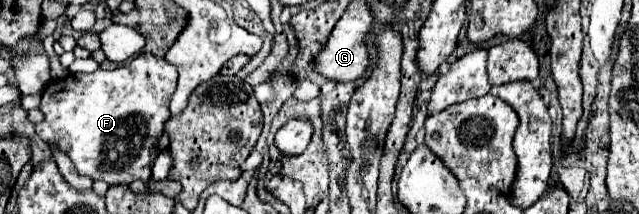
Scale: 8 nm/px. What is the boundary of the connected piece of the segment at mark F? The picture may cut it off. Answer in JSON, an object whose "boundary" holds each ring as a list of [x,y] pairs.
{"boundary":[[[141,53],[113,71],[97,69],[89,75],[69,75],[63,81],[51,81],[43,91],[41,111],[45,113],[45,121],[37,125],[37,135],[45,143],[57,141],[61,151],[75,163],[75,169],[91,179],[103,179],[109,185],[129,185],[135,179],[151,179],[151,163],[157,157],[157,141],[163,125],[171,117],[169,101],[175,87],[177,69],[149,53]]]}

